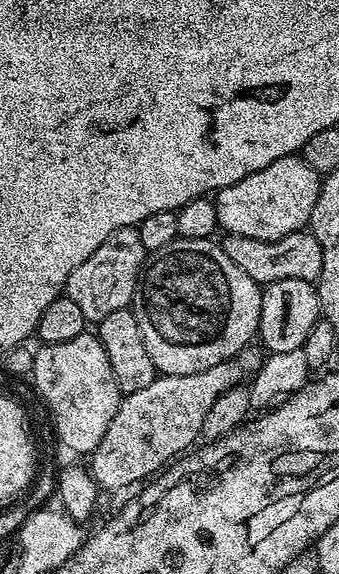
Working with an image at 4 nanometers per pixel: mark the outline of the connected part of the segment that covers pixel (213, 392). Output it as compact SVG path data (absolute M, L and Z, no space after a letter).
M248 345L242 347L233 357L229 357L229 361L221 361L221 365L201 369L201 373L159 375L153 381L153 385L145 385L145 389L137 389L137 393L123 395L117 405L117 414L114 415L113 422L109 429L105 429L105 437L101 437L101 445L97 445L97 449L89 456L91 476L100 488L107 492L131 487L134 483L142 484L156 473L162 472L172 460L182 456L196 442L195 438L200 438L205 416L209 414L213 401L217 401L217 397L221 397L229 389L246 384L259 372L264 358L265 351L262 346Z

